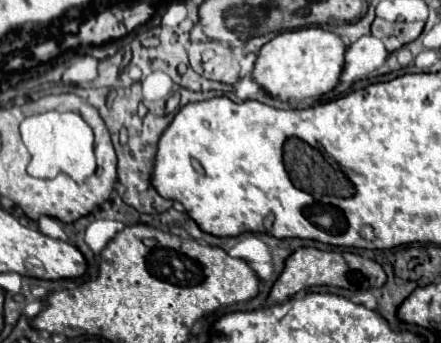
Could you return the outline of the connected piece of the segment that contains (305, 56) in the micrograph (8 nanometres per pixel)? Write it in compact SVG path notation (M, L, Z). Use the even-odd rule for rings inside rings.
M307 27L297 31L285 31L265 43L253 67L253 79L275 99L279 101L303 101L331 91L343 69L345 45L341 37L321 27Z

